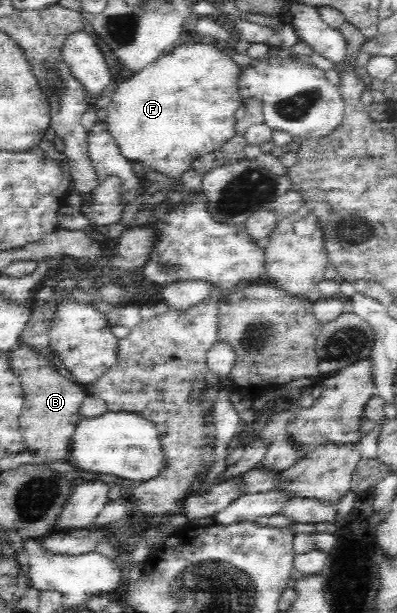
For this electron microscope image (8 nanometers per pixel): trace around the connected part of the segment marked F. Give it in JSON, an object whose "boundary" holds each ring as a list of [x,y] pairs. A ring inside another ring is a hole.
{"boundary":[[[194,38],[180,43],[139,75],[112,86],[105,121],[110,136],[117,142],[123,157],[132,162],[141,161],[145,168],[150,167],[167,177],[181,177],[197,157],[211,154],[236,134],[235,111],[243,107],[245,101],[238,84],[241,71],[228,47],[222,43]]]}

